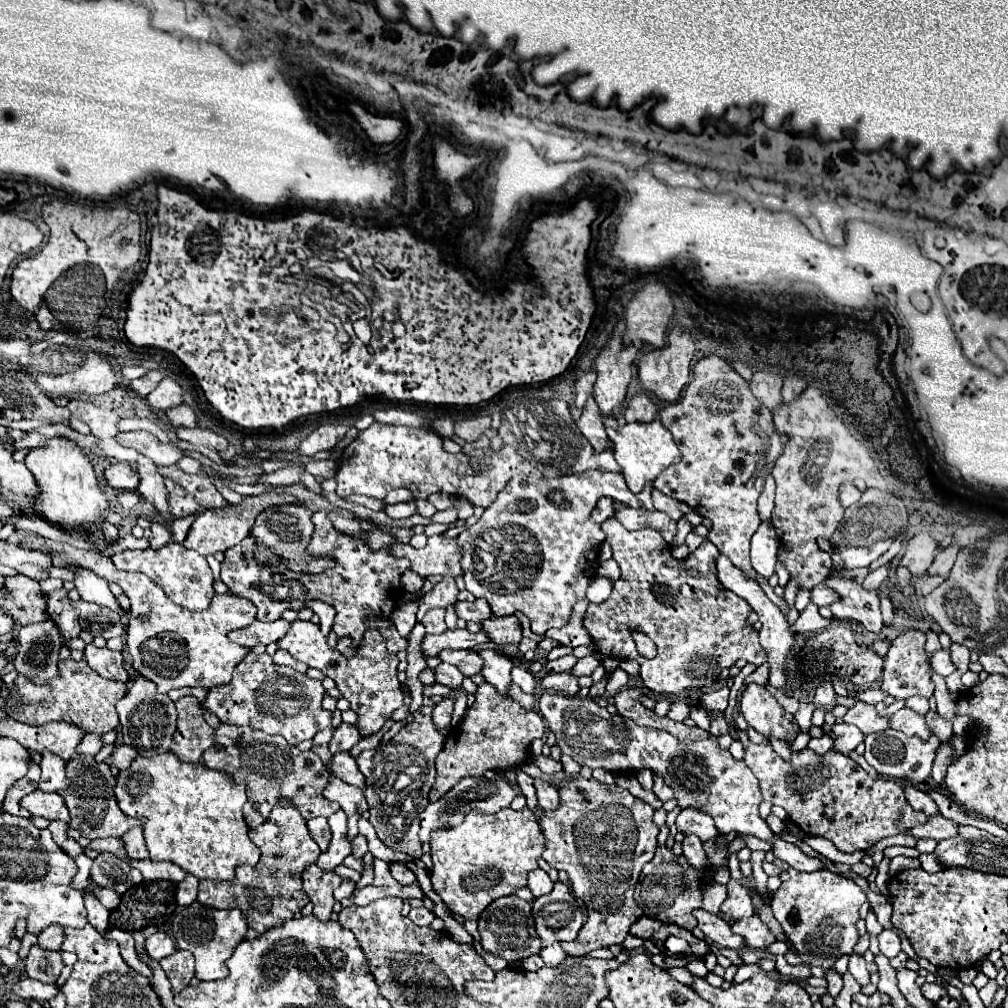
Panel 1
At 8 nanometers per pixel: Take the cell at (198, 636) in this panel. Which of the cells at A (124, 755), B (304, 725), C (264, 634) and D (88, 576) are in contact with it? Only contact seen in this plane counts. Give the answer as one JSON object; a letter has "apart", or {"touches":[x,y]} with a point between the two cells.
{"A":"apart","B":{"touches":[232,673]},"C":{"touches":[235,630]},"D":{"touches":[90,570]}}

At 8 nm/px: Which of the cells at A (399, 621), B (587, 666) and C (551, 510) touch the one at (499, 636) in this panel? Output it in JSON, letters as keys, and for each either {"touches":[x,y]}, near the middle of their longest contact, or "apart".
{"A":"apart","B":"apart","C":{"touches":[504,616]}}

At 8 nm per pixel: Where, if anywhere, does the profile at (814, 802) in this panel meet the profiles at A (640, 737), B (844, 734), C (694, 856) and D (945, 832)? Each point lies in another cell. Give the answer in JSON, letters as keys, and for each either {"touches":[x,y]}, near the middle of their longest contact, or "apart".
{"A":{"touches":[754,776]},"B":{"touches":[839,752]},"C":"apart","D":{"touches":[916,825]}}

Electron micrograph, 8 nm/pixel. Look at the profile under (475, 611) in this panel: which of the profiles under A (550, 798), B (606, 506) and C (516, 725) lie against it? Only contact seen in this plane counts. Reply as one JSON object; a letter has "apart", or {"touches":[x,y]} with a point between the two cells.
{"A":"apart","B":"apart","C":"apart"}

